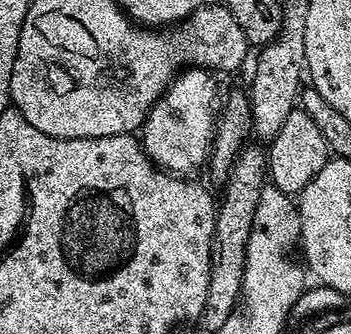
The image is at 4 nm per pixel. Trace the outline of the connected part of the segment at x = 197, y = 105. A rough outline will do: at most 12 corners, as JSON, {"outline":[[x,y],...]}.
{"outline":[[193,68],[154,104],[140,140],[174,175],[207,164],[218,89]]}

